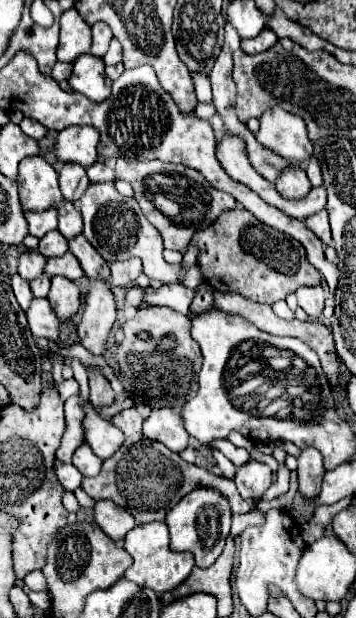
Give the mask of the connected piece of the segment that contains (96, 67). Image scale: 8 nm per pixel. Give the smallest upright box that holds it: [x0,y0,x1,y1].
[69,54,111,102]

